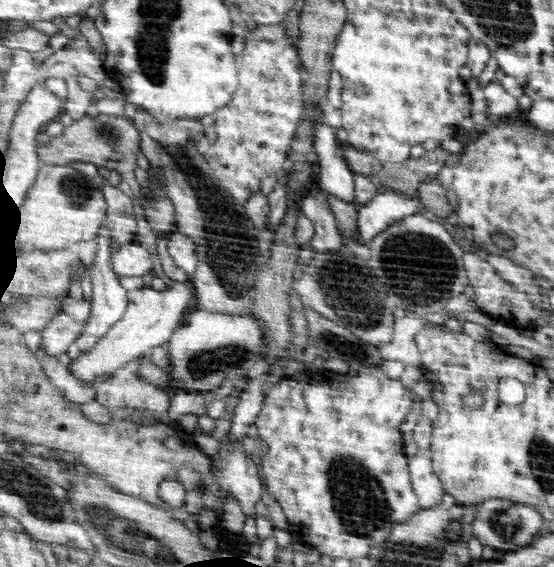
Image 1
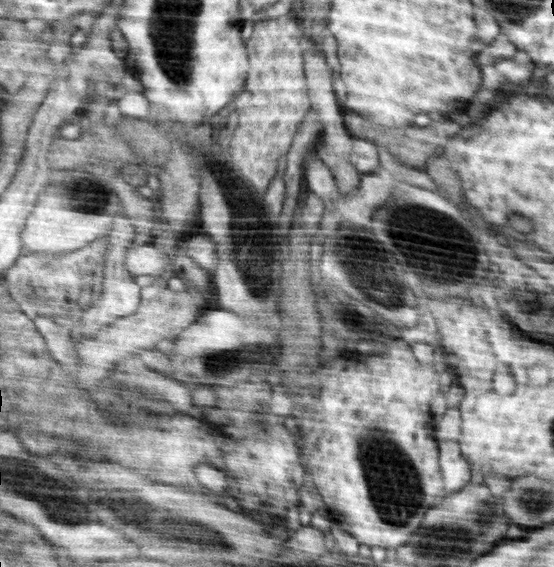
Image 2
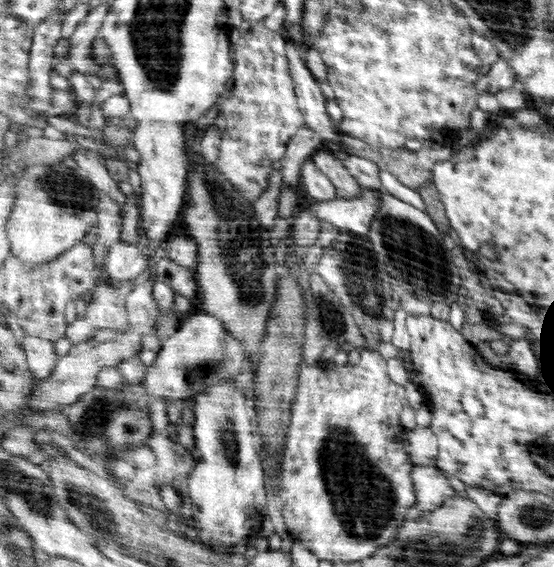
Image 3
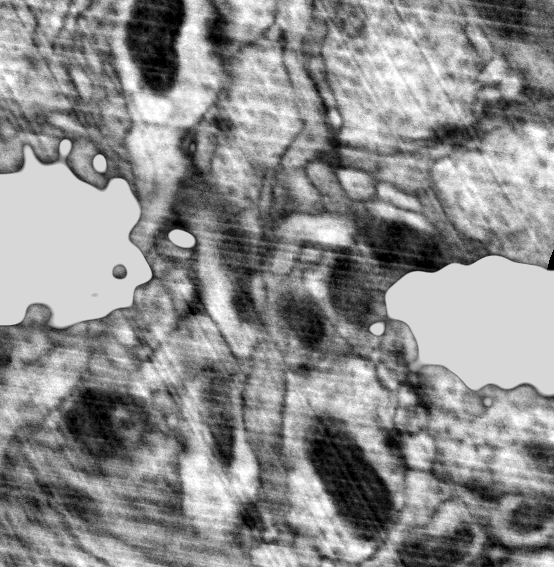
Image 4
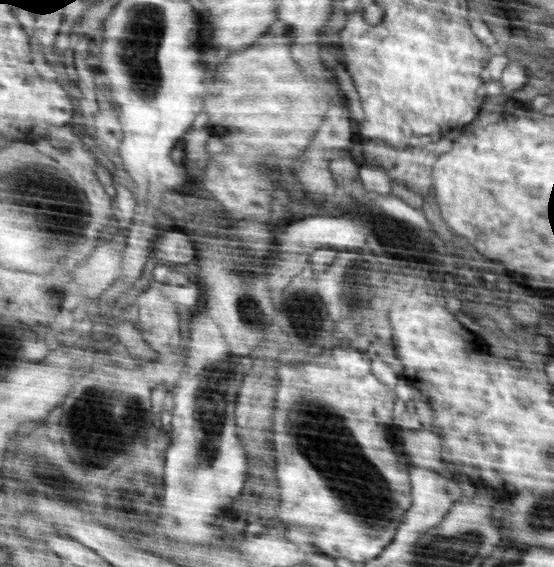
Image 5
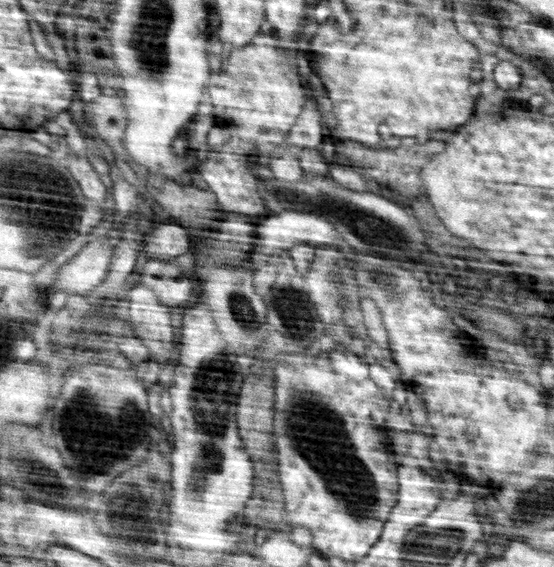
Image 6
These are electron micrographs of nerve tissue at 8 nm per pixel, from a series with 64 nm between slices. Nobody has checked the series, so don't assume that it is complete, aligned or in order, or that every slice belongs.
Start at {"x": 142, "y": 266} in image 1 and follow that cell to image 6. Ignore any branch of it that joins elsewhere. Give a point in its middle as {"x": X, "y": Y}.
{"x": 85, "y": 274}

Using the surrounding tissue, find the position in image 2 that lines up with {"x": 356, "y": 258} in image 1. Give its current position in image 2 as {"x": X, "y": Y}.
{"x": 366, "y": 231}

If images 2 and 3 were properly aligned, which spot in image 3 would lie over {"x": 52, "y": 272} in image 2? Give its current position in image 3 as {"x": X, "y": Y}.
{"x": 40, "y": 277}

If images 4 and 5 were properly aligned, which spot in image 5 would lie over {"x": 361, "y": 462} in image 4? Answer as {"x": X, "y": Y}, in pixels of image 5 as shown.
{"x": 362, "y": 459}

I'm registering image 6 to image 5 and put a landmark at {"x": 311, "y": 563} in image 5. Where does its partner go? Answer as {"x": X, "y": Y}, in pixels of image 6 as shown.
{"x": 310, "y": 565}

